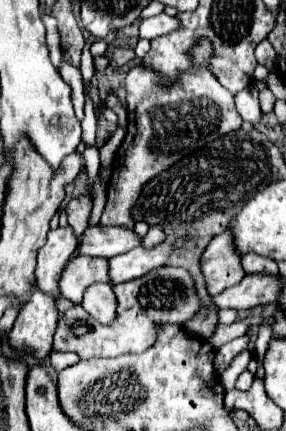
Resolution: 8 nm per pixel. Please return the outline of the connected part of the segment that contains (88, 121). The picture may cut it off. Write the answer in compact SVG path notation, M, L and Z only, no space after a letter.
M85 92L85 107L84 118L81 121L82 141L86 147L97 147L96 132L97 132L97 118L95 116L94 107L90 95Z

